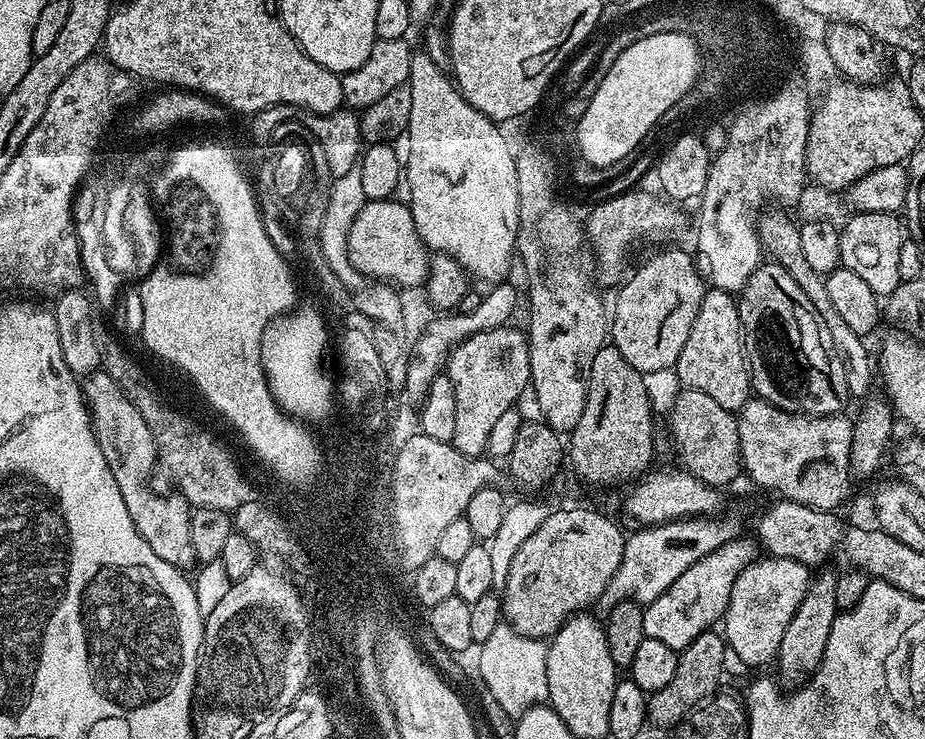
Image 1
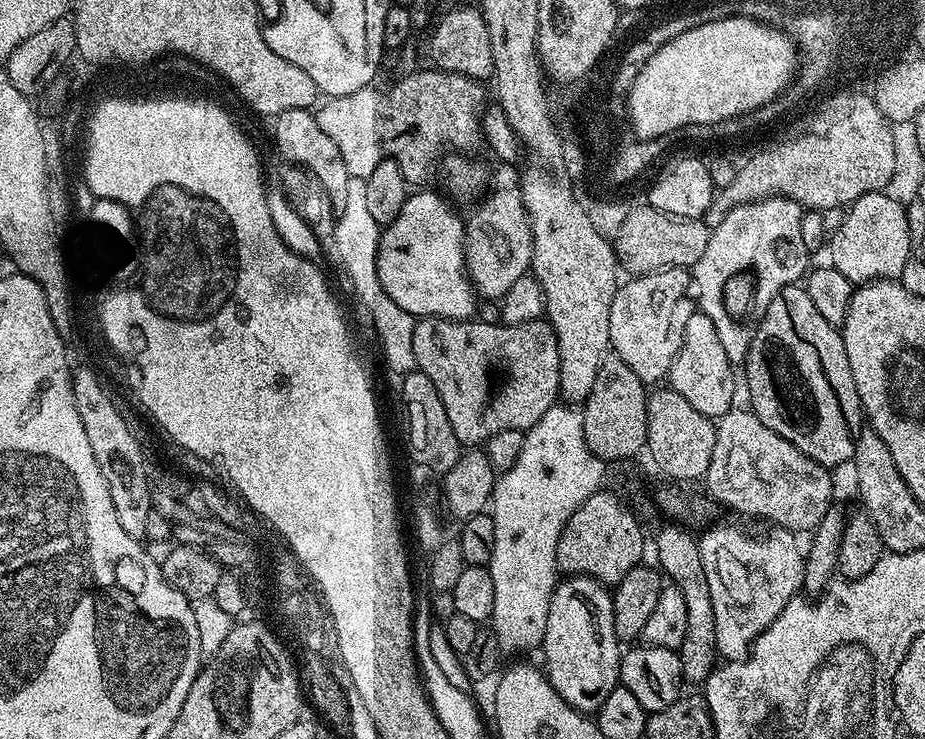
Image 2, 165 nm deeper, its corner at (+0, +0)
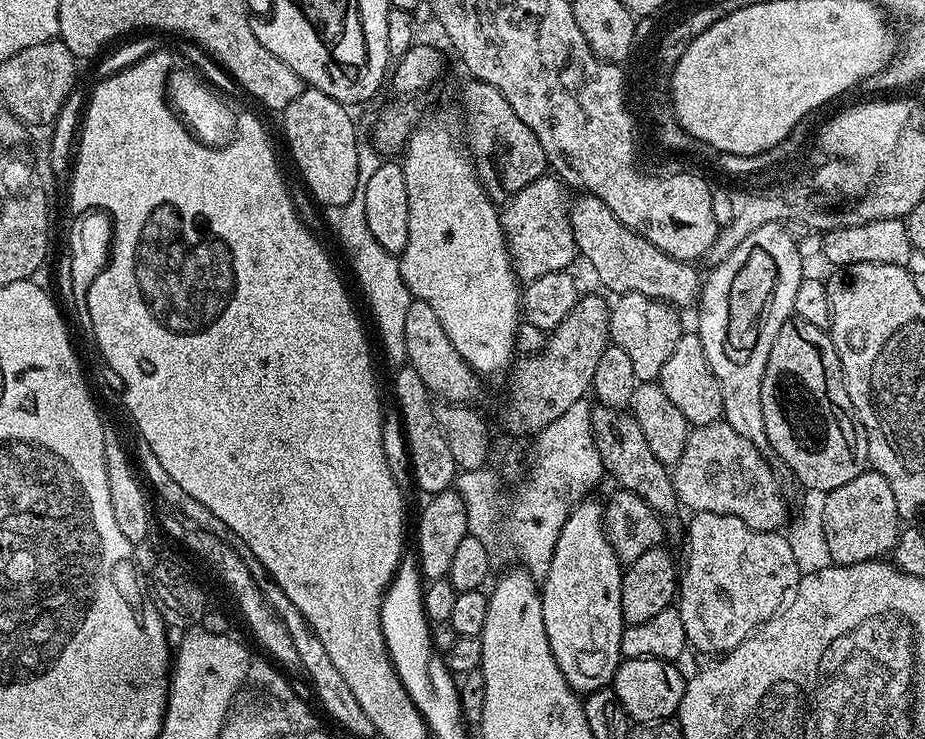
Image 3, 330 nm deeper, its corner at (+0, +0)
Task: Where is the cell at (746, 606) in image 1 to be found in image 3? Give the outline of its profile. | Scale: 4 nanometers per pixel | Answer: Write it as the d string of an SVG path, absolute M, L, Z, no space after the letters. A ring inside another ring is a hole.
M698 512L691 519L682 536L684 564L682 560L682 571L678 576L682 626L686 626L686 638L693 649L727 654L784 607L802 573L794 560L788 536L779 531L759 532L738 518L713 512Z

